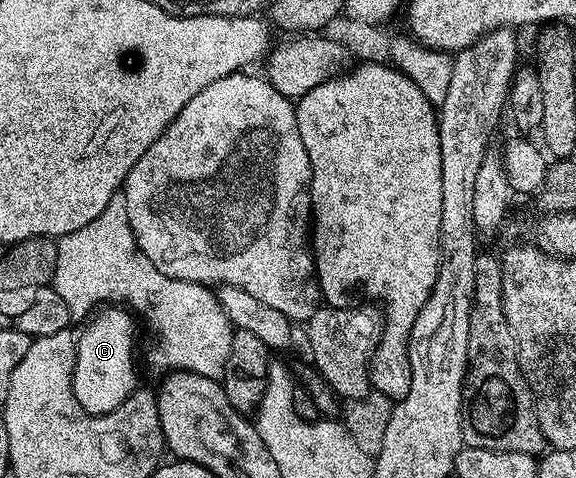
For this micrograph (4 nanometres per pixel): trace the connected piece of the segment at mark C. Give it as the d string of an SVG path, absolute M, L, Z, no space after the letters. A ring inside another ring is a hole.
M108 306L100 311L77 339L75 376L72 379L72 389L79 405L95 416L113 412L127 403L138 386L132 338L136 330L133 313L122 306Z

